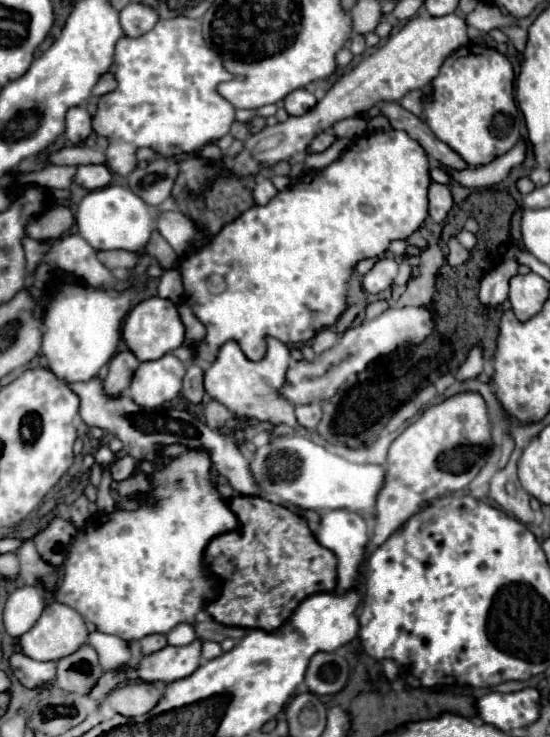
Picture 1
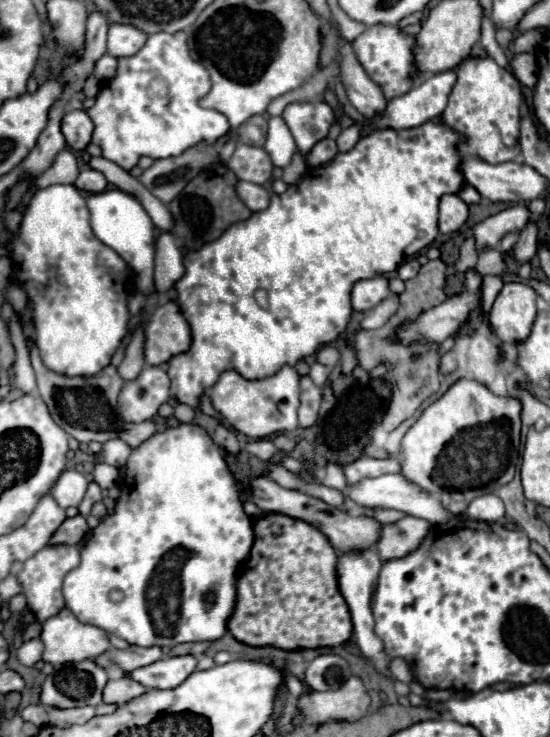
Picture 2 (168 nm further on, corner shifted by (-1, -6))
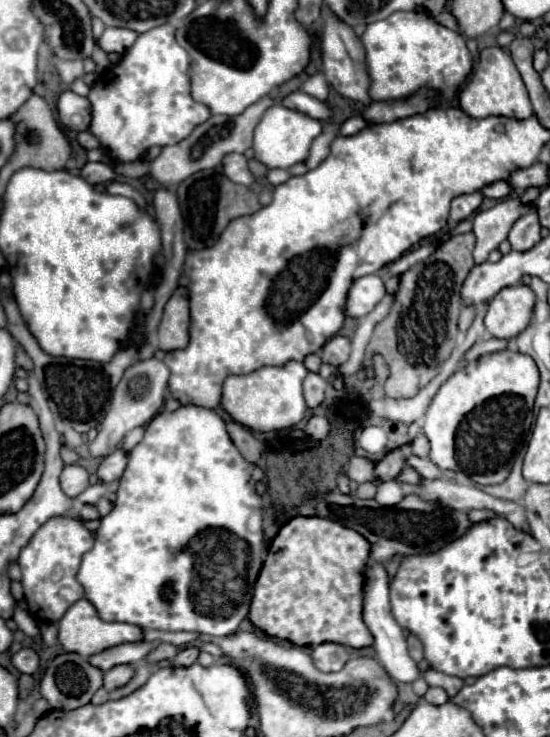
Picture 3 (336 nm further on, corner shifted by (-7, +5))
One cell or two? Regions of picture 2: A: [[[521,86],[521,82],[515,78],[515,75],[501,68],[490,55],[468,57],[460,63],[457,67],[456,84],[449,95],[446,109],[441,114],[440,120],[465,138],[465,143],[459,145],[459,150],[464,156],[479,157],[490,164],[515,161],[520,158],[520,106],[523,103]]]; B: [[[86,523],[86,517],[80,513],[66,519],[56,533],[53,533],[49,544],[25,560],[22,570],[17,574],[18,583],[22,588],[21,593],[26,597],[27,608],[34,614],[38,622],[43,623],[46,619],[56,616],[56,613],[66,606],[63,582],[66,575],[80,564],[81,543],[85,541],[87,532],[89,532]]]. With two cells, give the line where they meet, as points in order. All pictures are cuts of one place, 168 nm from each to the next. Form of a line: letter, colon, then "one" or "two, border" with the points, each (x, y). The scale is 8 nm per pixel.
A: one
B: two, border (49, 543), (53, 545), (59, 543), (80, 545)

